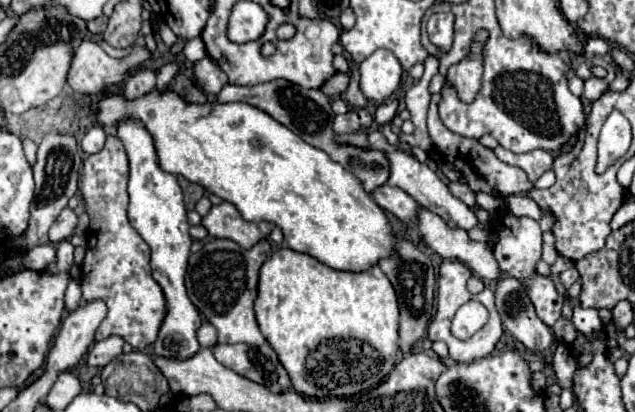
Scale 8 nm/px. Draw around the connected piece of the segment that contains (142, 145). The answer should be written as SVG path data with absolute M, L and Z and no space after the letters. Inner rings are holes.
M124 118L122 122L116 124L116 130L118 130L118 138L122 140L128 152L128 162L130 162L128 218L130 224L138 230L138 234L146 240L146 244L152 250L152 262L150 262L152 276L162 286L168 304L168 312L160 328L158 340L152 344L152 352L168 358L188 358L196 354L200 348L196 340L196 328L200 328L200 314L196 312L194 304L188 300L184 288L184 272L188 266L188 256L192 246L192 238L188 234L190 224L186 220L186 208L184 208L184 194L176 176L160 168L154 148L154 138L142 120Z

